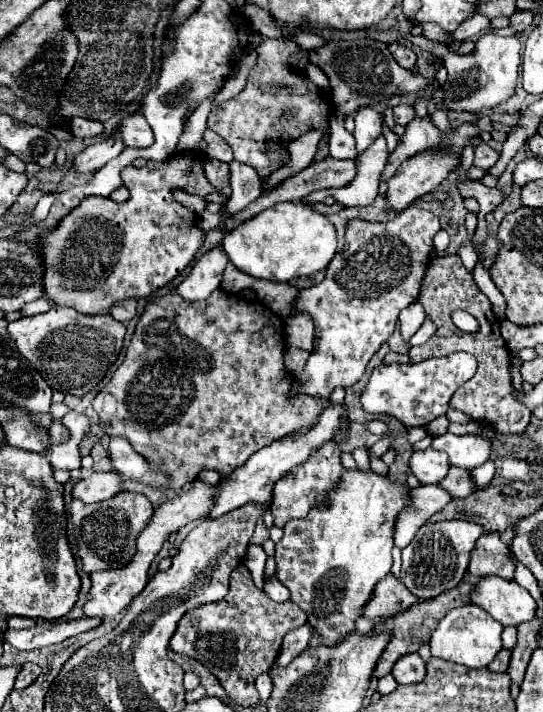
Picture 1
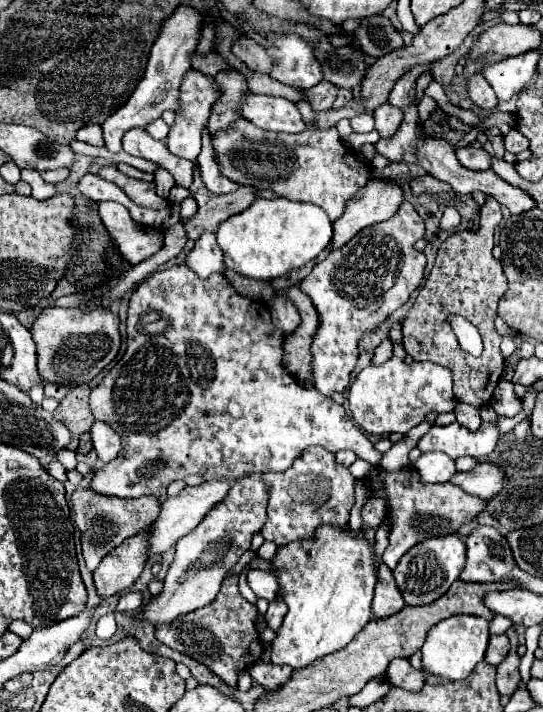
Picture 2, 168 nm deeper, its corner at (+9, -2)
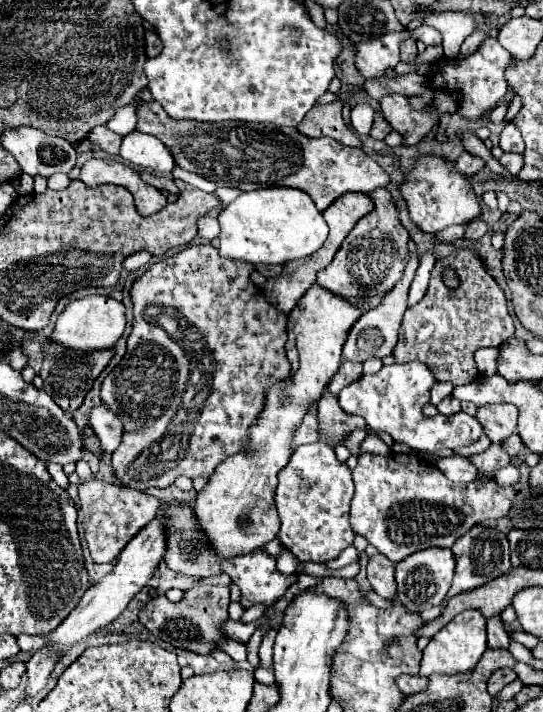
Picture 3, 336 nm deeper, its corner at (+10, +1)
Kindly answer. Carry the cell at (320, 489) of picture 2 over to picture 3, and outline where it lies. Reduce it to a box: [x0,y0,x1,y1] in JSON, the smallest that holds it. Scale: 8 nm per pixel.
[276,442,354,562]

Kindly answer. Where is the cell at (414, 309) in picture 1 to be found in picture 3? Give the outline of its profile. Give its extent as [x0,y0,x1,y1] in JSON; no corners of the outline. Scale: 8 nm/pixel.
[338,364,482,452]

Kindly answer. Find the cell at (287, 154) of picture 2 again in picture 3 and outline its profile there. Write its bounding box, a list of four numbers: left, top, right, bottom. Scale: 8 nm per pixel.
[136,102,390,210]

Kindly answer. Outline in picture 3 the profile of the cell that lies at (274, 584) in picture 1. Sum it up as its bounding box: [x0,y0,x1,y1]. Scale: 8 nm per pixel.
[260,630,276,668]

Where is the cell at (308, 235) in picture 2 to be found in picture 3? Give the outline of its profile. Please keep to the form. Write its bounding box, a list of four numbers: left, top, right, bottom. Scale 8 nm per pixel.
[220,188,328,264]

